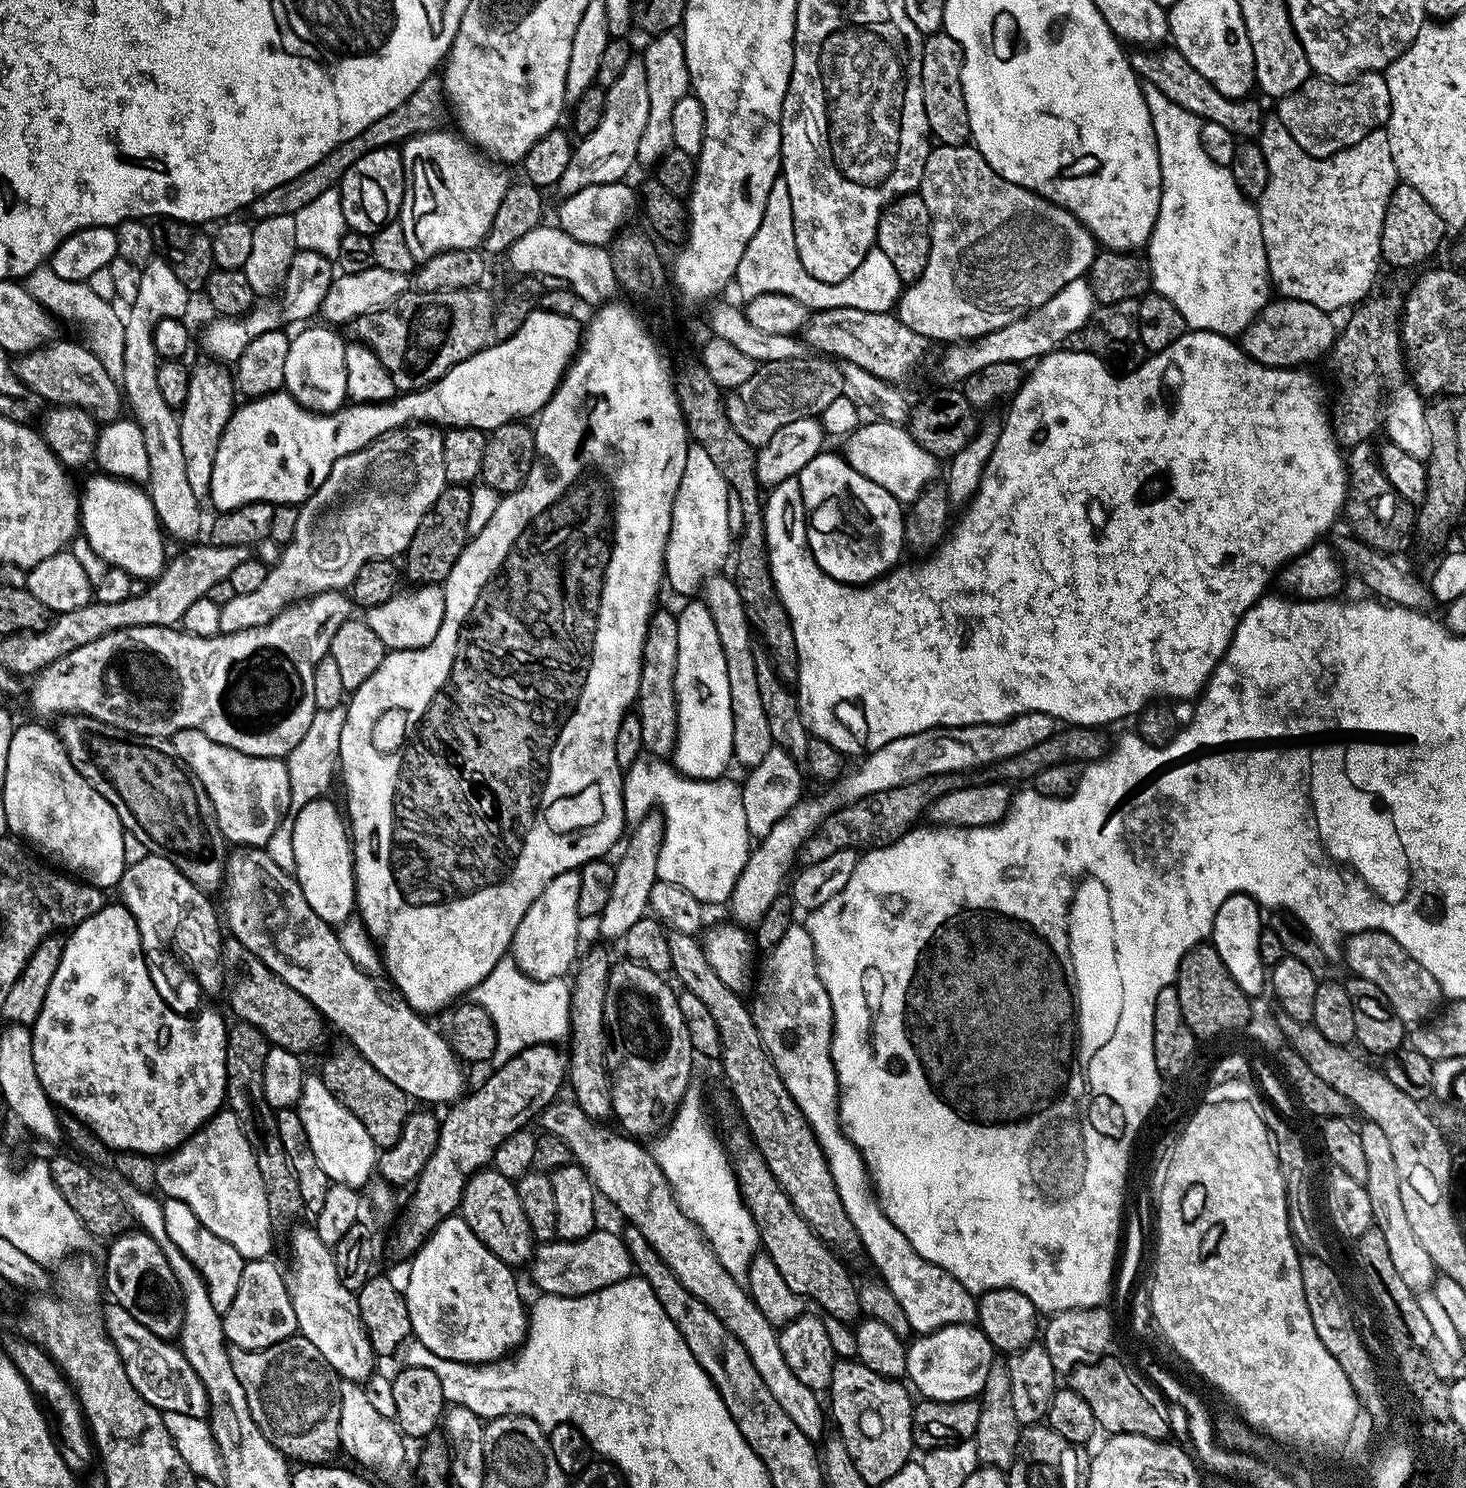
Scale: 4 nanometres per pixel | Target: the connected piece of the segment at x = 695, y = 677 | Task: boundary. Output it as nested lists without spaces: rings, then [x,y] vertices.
[[[702,602],[688,604],[678,612],[678,670],[674,678],[676,687],[676,705],[678,706],[678,734],[676,735],[676,747],[672,749],[671,763],[681,776],[689,780],[719,780],[725,775],[728,763],[733,763],[732,755],[732,711],[730,710],[730,678],[726,674],[726,654],[722,650],[722,642],[718,638],[718,629],[714,626],[714,618],[710,618],[710,610]]]

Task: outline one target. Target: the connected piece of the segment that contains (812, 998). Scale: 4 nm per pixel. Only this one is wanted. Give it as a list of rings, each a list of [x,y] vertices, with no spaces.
[[[794,922],[786,930],[786,936],[775,948],[769,951],[769,956],[758,972],[758,979],[754,984],[756,997],[750,1000],[752,1017],[758,1026],[758,1034],[794,1102],[800,1107],[804,1121],[812,1127],[812,1133],[820,1143],[826,1162],[830,1166],[830,1174],[834,1178],[834,1186],[838,1190],[838,1198],[842,1198],[842,1206],[846,1206],[846,1214],[850,1222],[854,1222],[854,1230],[858,1230],[858,1238],[862,1245],[863,1255],[872,1259],[876,1267],[875,1275],[884,1281],[884,1284],[898,1298],[902,1311],[906,1314],[906,1322],[910,1322],[912,1332],[923,1334],[945,1328],[951,1324],[972,1324],[976,1320],[977,1297],[967,1292],[942,1266],[934,1266],[934,1262],[926,1262],[914,1246],[910,1246],[910,1238],[886,1218],[880,1208],[879,1199],[874,1195],[874,1185],[870,1179],[868,1168],[864,1159],[860,1157],[858,1149],[848,1141],[848,1135],[840,1123],[840,1084],[836,1081],[836,1071],[832,1061],[832,1007],[830,994],[826,994],[826,986],[822,986],[820,975],[817,972],[817,960],[814,954],[813,939],[808,929],[801,923]]]

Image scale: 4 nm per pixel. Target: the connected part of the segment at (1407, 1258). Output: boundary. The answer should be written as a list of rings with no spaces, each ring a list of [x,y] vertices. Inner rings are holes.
[[[1364,1120],[1359,1125],[1362,1138],[1362,1155],[1366,1158],[1366,1178],[1362,1182],[1366,1194],[1370,1194],[1370,1210],[1373,1225],[1382,1230],[1386,1237],[1386,1247],[1390,1250],[1390,1259],[1394,1261],[1394,1270],[1398,1270],[1402,1282],[1413,1290],[1428,1290],[1433,1287],[1438,1275],[1430,1254],[1422,1250],[1410,1222],[1406,1222],[1406,1209],[1402,1207],[1402,1198],[1398,1194],[1398,1170],[1394,1170],[1394,1154],[1390,1154],[1390,1142],[1386,1134],[1374,1122]]]

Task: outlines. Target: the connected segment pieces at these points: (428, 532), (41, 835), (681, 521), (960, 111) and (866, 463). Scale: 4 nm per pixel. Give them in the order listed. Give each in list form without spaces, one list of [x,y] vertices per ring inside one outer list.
[[[441,498],[430,506],[430,510],[418,522],[414,538],[410,538],[407,552],[403,553],[402,572],[413,580],[413,585],[440,584],[454,570],[454,562],[462,554],[465,544],[470,539],[468,523],[472,520],[472,504],[468,500],[448,500]]]
[[[21,723],[16,727],[14,738],[10,738],[10,758],[6,758],[6,786],[2,790],[2,796],[7,831],[13,837],[27,842],[33,849],[41,848],[56,856],[57,865],[65,864],[60,866],[73,868],[68,870],[84,877],[95,888],[111,890],[119,885],[126,867],[126,833],[118,818],[118,810],[114,810],[114,806],[110,806],[110,802],[106,802],[98,790],[91,788],[82,774],[78,774],[78,770],[74,770],[64,749],[63,739],[57,733],[55,736],[50,729],[43,728],[40,724]]]
[[[698,446],[689,447],[686,454],[686,470],[682,474],[682,482],[676,491],[672,503],[672,529],[664,549],[664,567],[666,569],[666,584],[676,592],[690,592],[709,576],[719,573],[724,563],[729,563],[730,553],[734,548],[734,536],[727,528],[727,494],[729,487],[720,477],[720,472],[710,462],[706,450]]]
[[[943,30],[933,32],[925,39],[922,50],[922,98],[928,115],[928,131],[939,143],[958,146],[971,141],[972,131],[970,130],[970,114],[966,110],[966,102],[959,95],[962,93],[962,66],[964,65],[964,51],[962,46],[950,34]]]
[[[877,418],[871,422],[873,424],[861,423],[843,437],[843,458],[847,464],[854,466],[854,470],[858,470],[858,474],[862,474],[862,478],[878,482],[882,490],[899,500],[901,505],[908,506],[937,479],[938,460],[914,440],[907,427]]]

